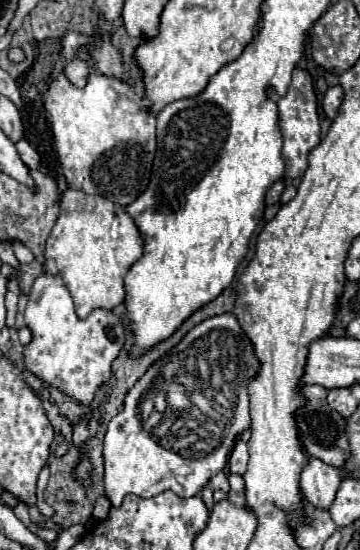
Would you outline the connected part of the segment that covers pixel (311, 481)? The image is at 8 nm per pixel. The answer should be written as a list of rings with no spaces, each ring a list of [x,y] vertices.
[[[315,457],[309,459],[307,467],[301,473],[303,497],[315,509],[329,509],[339,485],[341,485],[339,469],[335,469],[333,465],[327,465]]]

